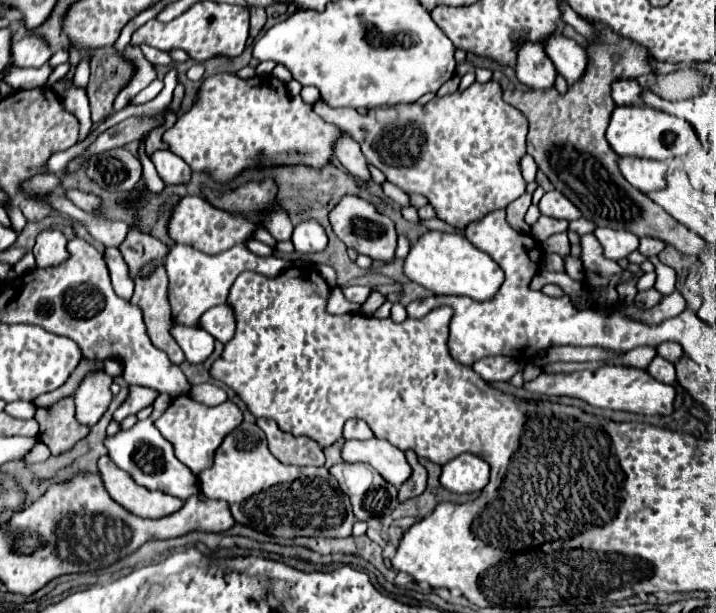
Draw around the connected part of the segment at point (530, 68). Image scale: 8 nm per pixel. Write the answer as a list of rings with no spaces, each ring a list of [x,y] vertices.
[[[521,44],[517,48],[515,74],[519,82],[527,84],[533,90],[545,90],[555,84],[557,70],[541,44]]]

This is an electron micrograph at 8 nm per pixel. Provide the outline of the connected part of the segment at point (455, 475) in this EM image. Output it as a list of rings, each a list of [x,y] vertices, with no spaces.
[[[459,454],[441,466],[441,484],[457,494],[479,492],[489,482],[489,464],[475,454]]]

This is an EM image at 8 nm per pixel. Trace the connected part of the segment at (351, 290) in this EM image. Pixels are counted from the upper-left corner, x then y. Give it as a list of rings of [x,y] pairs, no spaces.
[[[347,286],[347,288],[343,288],[343,294],[345,294],[347,300],[351,300],[355,304],[365,304],[367,296],[371,294],[371,290],[369,288],[361,288],[361,286]]]

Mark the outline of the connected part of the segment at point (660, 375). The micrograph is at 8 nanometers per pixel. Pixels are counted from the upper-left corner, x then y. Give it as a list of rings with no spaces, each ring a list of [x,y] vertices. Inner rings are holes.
[[[655,356],[647,370],[649,370],[649,374],[651,374],[655,380],[659,380],[659,382],[665,382],[665,384],[669,384],[669,386],[675,386],[675,384],[677,384],[677,376],[675,376],[675,366],[673,366],[673,362],[669,362],[669,360],[661,358],[661,356]]]

